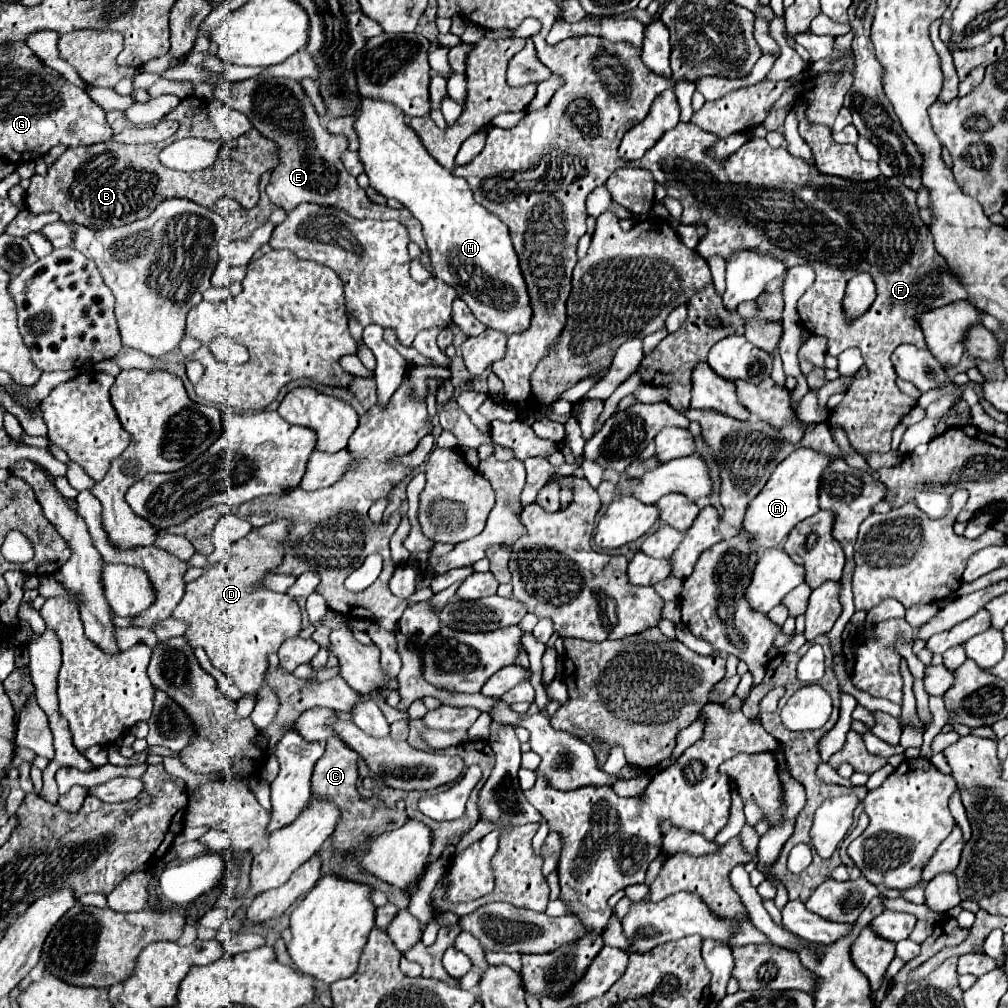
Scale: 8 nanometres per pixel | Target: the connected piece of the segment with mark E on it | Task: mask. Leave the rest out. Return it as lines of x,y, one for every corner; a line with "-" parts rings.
258,76
240,82
222,82
214,86
214,98
226,104
228,108
242,112
264,138
276,144
280,162
272,170
270,182
266,186
266,194
276,206
290,212
302,202
312,202
342,208
354,218
398,220
408,228
410,240
414,240
420,246
422,266
430,268
430,258
422,236
422,224
406,208
394,210
384,204
374,204
368,200
366,192
358,186
356,178
350,176
340,162
340,154
348,148
348,138
340,134
330,134
324,128
314,106
306,100
304,88
296,80

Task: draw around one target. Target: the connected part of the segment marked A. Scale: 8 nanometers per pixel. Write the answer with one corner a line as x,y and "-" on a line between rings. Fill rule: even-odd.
798,448
794,456
790,456
786,462
778,464
766,486
760,490
760,494
748,504
744,522
742,522
742,532
750,536
750,548
756,554
762,554
768,548
776,548
788,534
790,530
816,514
818,508
818,480
822,470
830,464
830,458
822,458
818,452
810,448

